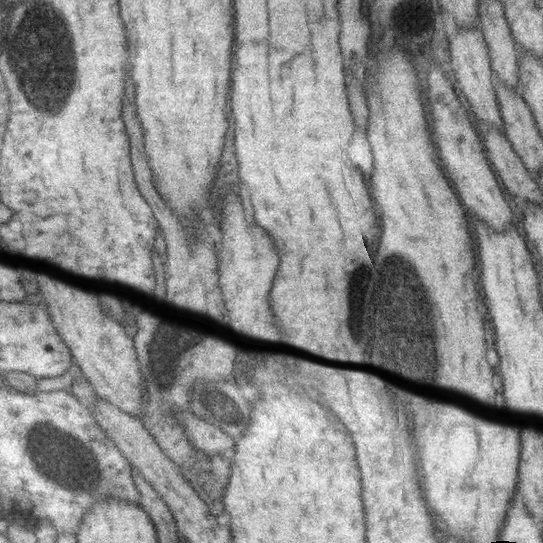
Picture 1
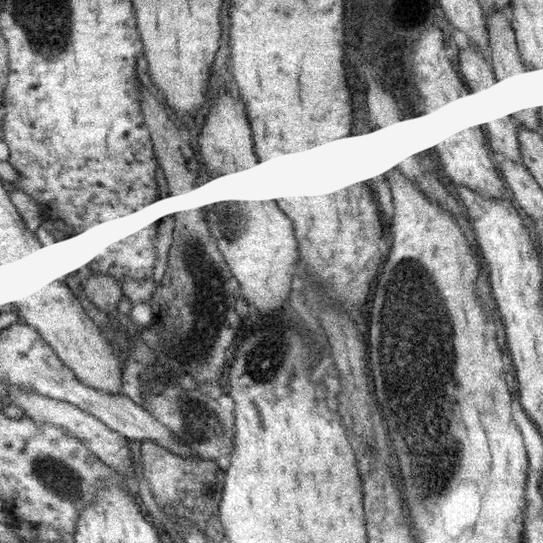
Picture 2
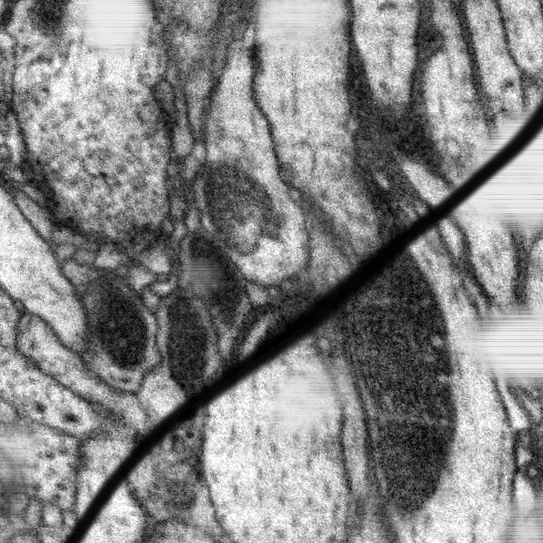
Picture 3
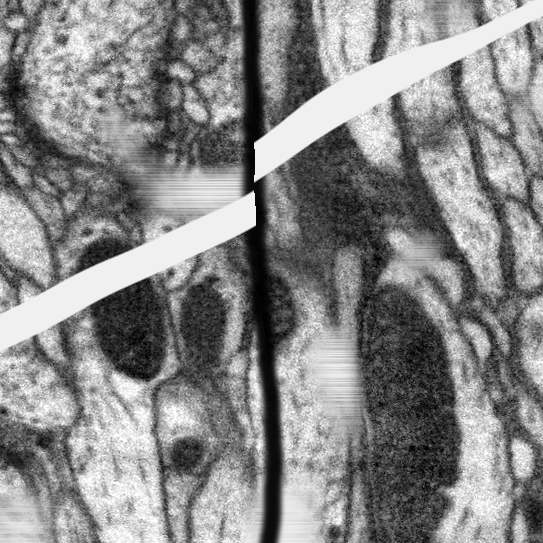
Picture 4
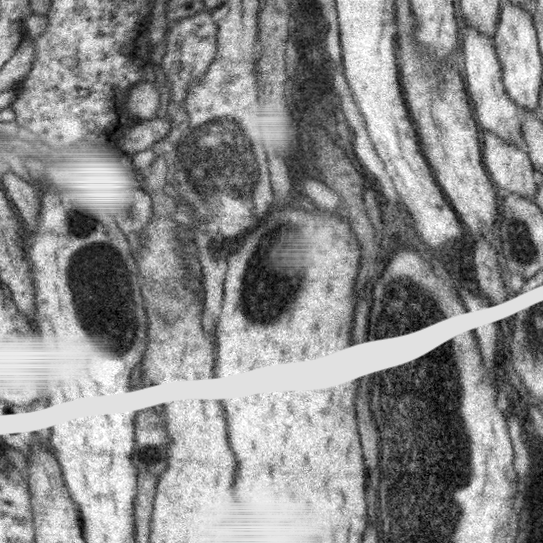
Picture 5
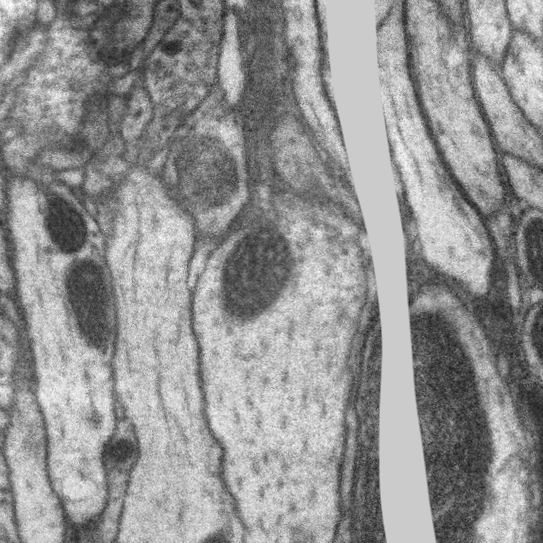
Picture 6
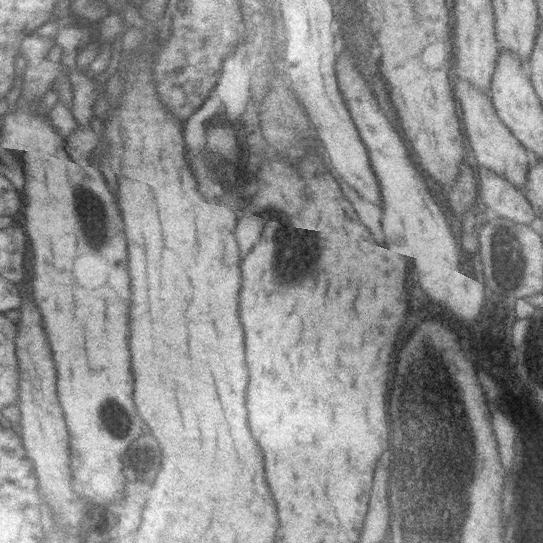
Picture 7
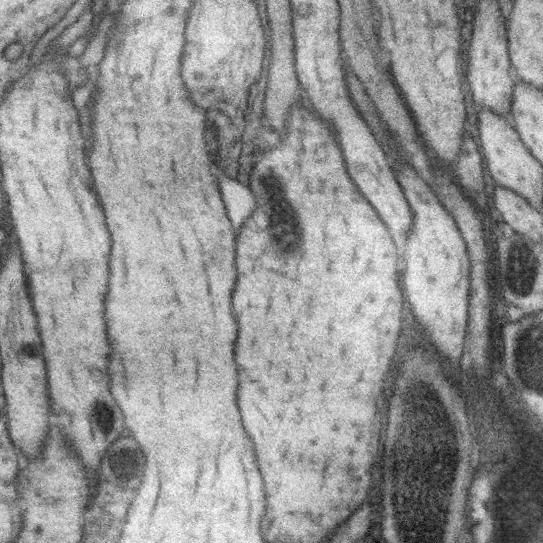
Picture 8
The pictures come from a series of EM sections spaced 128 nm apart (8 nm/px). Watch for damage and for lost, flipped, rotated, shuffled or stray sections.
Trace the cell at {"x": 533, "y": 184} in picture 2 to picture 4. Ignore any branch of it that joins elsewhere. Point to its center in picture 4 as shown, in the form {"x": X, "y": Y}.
{"x": 532, "y": 263}

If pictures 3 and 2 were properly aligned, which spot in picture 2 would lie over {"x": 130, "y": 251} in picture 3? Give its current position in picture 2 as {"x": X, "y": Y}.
{"x": 121, "y": 248}

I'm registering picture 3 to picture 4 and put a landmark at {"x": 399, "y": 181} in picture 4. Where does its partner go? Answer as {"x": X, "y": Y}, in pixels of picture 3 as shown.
{"x": 422, "y": 184}

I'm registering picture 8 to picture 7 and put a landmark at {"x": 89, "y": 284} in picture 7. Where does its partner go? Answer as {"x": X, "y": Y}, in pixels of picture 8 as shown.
{"x": 76, "y": 280}

